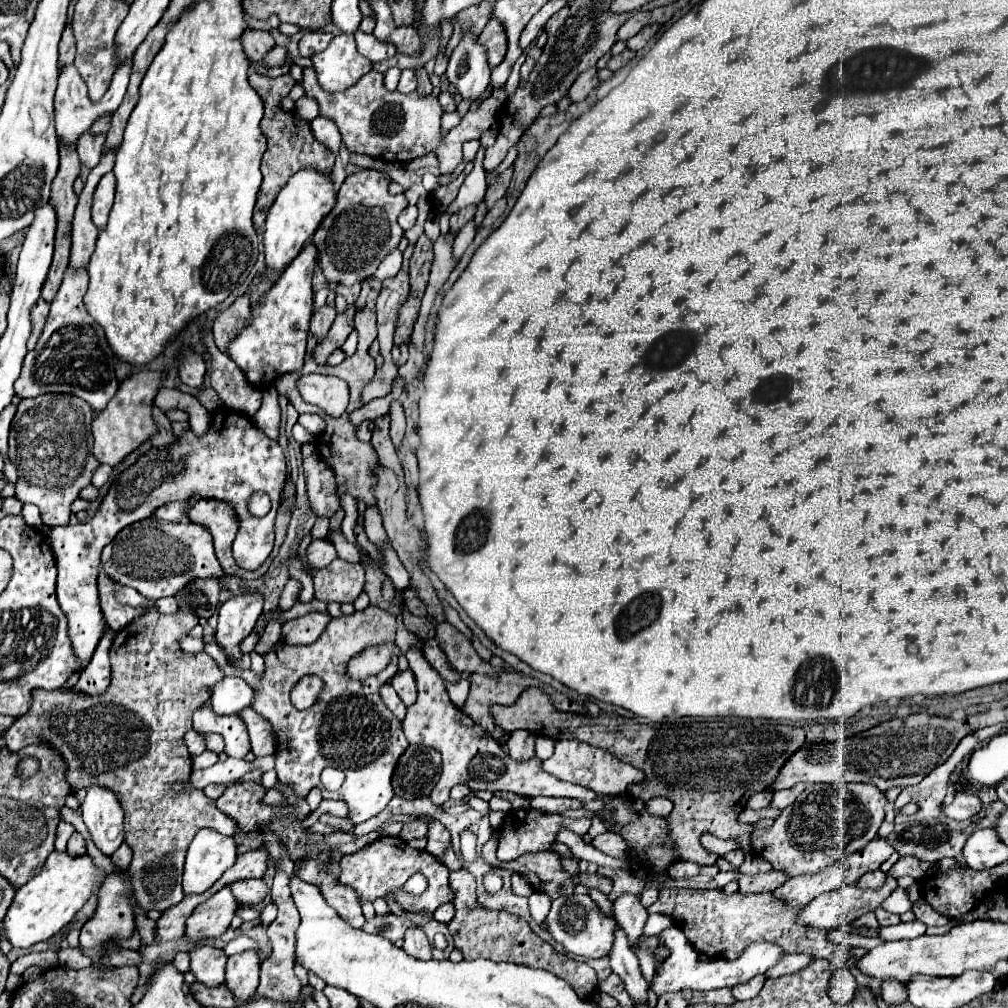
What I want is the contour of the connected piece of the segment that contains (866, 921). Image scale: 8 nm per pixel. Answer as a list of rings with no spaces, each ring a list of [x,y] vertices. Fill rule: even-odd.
[[[869,912],[869,914],[861,916],[861,918],[857,918],[857,920],[855,920],[851,926],[853,926],[855,930],[859,930],[859,928],[873,928],[873,930],[879,930],[879,928],[881,928],[873,912]]]

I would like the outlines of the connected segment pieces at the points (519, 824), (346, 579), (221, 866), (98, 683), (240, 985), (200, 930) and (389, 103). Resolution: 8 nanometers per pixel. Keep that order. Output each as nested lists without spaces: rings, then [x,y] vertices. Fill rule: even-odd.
[[[535,809],[509,810],[503,818],[501,824],[501,838],[499,838],[499,846],[497,846],[497,858],[503,862],[511,862],[523,854],[529,852],[552,851],[553,844],[557,842],[557,832],[561,828],[573,830],[575,834],[583,836],[591,826],[591,818],[579,818],[579,820],[571,820],[571,818],[563,817],[559,814],[543,813]]]
[[[335,558],[329,566],[315,570],[311,578],[317,600],[325,604],[345,604],[353,602],[363,592],[365,570],[359,562],[345,562],[341,558]]]
[[[199,830],[193,838],[183,874],[183,894],[203,894],[207,892],[221,874],[233,866],[237,858],[237,848],[233,838],[225,838],[215,830]]]
[[[115,630],[107,632],[89,666],[79,674],[79,680],[71,686],[73,692],[79,692],[79,694],[89,694],[89,696],[97,696],[97,694],[103,694],[111,682],[111,666],[109,666],[109,648],[113,644],[113,638],[115,638]]]
[[[249,950],[231,956],[227,962],[227,988],[233,992],[239,1004],[247,1004],[257,994],[259,982],[259,958],[257,952]]]
[[[227,886],[221,888],[209,900],[201,902],[187,918],[187,922],[185,922],[187,940],[199,942],[205,938],[221,936],[229,928],[237,908],[239,908],[239,904],[233,898],[231,890]]]
[[[305,68],[303,70],[303,88],[305,94],[315,98],[319,102],[321,114],[329,116],[337,122],[337,128],[343,136],[343,142],[347,144],[347,148],[355,154],[367,154],[371,158],[379,158],[379,160],[387,160],[387,162],[411,162],[417,156],[425,156],[429,152],[437,154],[439,158],[439,168],[441,174],[453,172],[459,162],[463,160],[461,154],[461,146],[465,140],[479,140],[479,136],[491,128],[491,124],[495,122],[497,116],[497,108],[501,106],[501,102],[497,102],[493,96],[487,98],[485,102],[479,104],[477,110],[469,110],[465,114],[465,122],[461,122],[457,128],[449,130],[447,136],[441,134],[441,116],[443,116],[443,108],[439,104],[439,100],[435,96],[423,96],[417,90],[411,94],[401,94],[401,92],[389,92],[385,88],[383,82],[383,74],[381,72],[367,72],[357,84],[353,84],[351,88],[343,90],[343,92],[325,92],[321,90],[319,82],[317,82],[317,74],[313,68]]]

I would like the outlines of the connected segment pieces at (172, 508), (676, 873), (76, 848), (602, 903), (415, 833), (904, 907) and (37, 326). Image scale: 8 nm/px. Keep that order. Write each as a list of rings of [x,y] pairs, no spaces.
[[[171,502],[171,504],[159,506],[153,512],[153,516],[161,518],[161,520],[167,520],[167,522],[177,522],[179,518],[185,516],[185,510],[187,510],[187,502]]]
[[[679,861],[673,863],[667,871],[668,874],[674,878],[693,877],[697,875],[714,877],[719,872],[719,867],[716,864],[711,866],[700,866],[689,861]]]
[[[77,832],[71,834],[71,838],[67,842],[67,854],[73,856],[73,858],[85,854],[85,840],[81,838],[81,834],[77,834]]]
[[[589,890],[589,896],[597,902],[597,906],[601,908],[601,910],[605,910],[605,914],[609,914],[609,916],[613,916],[613,904],[607,900],[607,896],[605,894],[601,894],[599,890]]]
[[[417,820],[407,822],[407,824],[403,824],[403,830],[401,830],[399,836],[403,840],[409,840],[409,838],[425,838],[427,836],[427,824],[421,824]]]
[[[897,886],[897,888],[893,890],[893,894],[891,894],[887,900],[883,900],[881,908],[885,908],[885,910],[891,912],[891,914],[909,912],[909,910],[913,908],[913,904],[911,904],[911,900],[909,900],[909,896],[907,896],[907,888]]]
[[[39,298],[31,308],[31,336],[27,340],[27,350],[33,350],[33,346],[37,344],[37,338],[41,336],[41,326],[45,324],[47,314],[49,314],[49,304],[43,298]]]

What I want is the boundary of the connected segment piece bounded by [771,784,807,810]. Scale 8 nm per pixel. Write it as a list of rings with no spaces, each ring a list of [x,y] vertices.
[[[797,784],[797,786],[787,788],[787,790],[777,790],[777,792],[773,794],[773,802],[771,802],[771,806],[779,808],[779,810],[787,808],[787,806],[789,806],[789,804],[793,804],[793,802],[795,802],[795,798],[805,790],[805,786],[807,786],[807,784]]]

